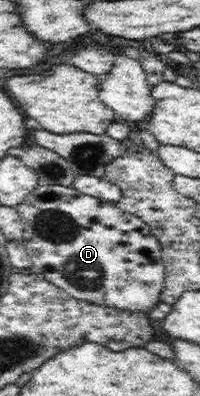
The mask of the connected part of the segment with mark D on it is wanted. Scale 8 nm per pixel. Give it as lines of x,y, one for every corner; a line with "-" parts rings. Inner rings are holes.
37,185
25,200
17,205
17,210
24,220
24,231
21,237
22,243
31,257
31,271
41,273
46,276
50,283
57,285
60,289
68,292
72,297
79,300
89,301
98,305
114,306
122,310
130,310
130,312
148,312
151,311
153,305
160,301
161,291
164,287
165,280
165,265
161,256
161,245
158,243
158,238
151,232
149,224
141,217
132,215
120,209
111,201
101,200
97,197
86,195
79,192
72,186
66,187
63,185

